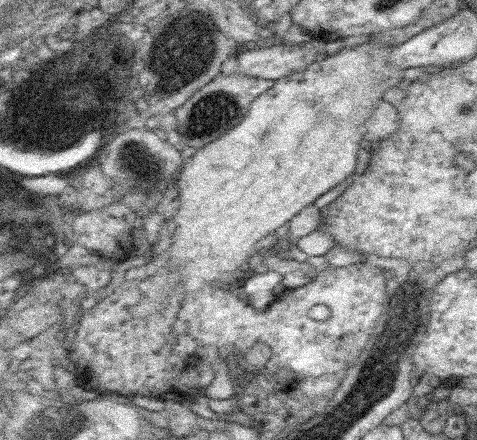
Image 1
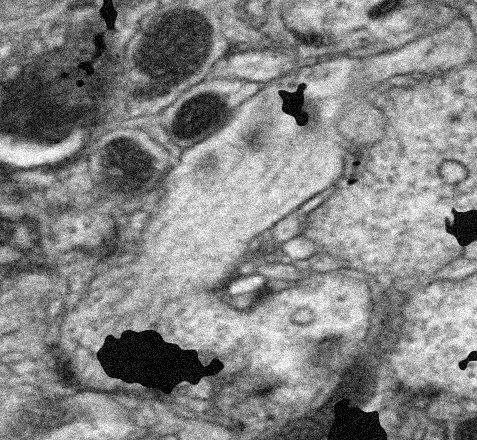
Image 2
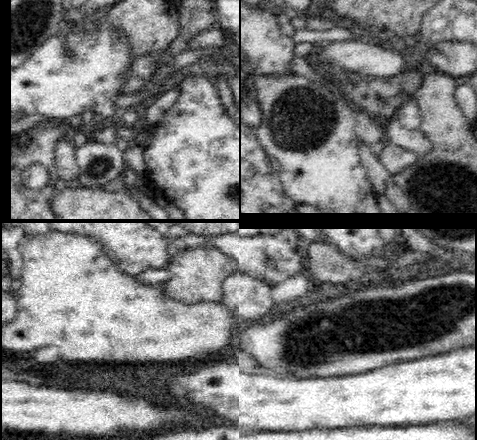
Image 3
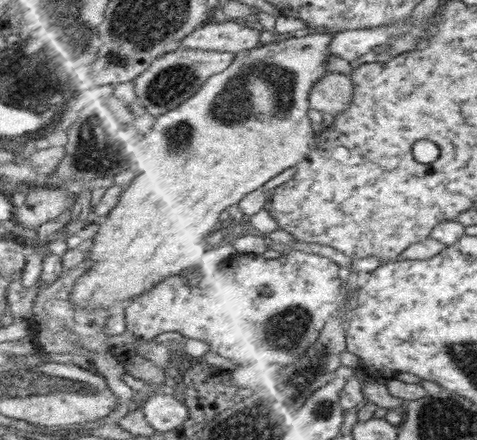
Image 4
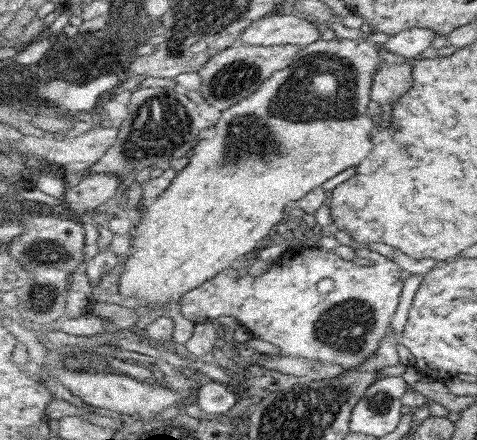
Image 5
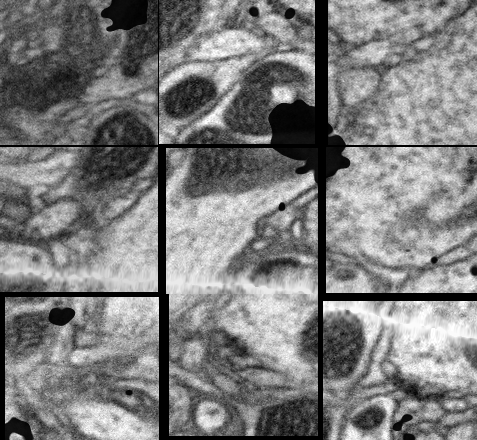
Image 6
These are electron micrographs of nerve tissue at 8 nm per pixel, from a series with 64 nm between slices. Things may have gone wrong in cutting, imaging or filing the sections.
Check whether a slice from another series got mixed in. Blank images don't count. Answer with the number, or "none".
3

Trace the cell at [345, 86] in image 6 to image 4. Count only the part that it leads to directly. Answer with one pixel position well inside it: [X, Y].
[334, 94]

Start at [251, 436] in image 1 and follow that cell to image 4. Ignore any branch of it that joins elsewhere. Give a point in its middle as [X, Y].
[164, 413]

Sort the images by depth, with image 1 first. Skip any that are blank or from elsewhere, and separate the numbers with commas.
1, 2, 4, 5, 6

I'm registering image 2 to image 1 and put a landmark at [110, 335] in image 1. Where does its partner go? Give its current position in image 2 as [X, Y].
[92, 331]

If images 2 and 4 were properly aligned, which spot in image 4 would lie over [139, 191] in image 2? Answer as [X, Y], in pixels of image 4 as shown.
[118, 165]

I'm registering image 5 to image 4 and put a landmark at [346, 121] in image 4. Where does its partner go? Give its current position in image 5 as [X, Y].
[411, 118]

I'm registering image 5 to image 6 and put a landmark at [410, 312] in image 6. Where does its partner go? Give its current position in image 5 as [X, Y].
[434, 293]

